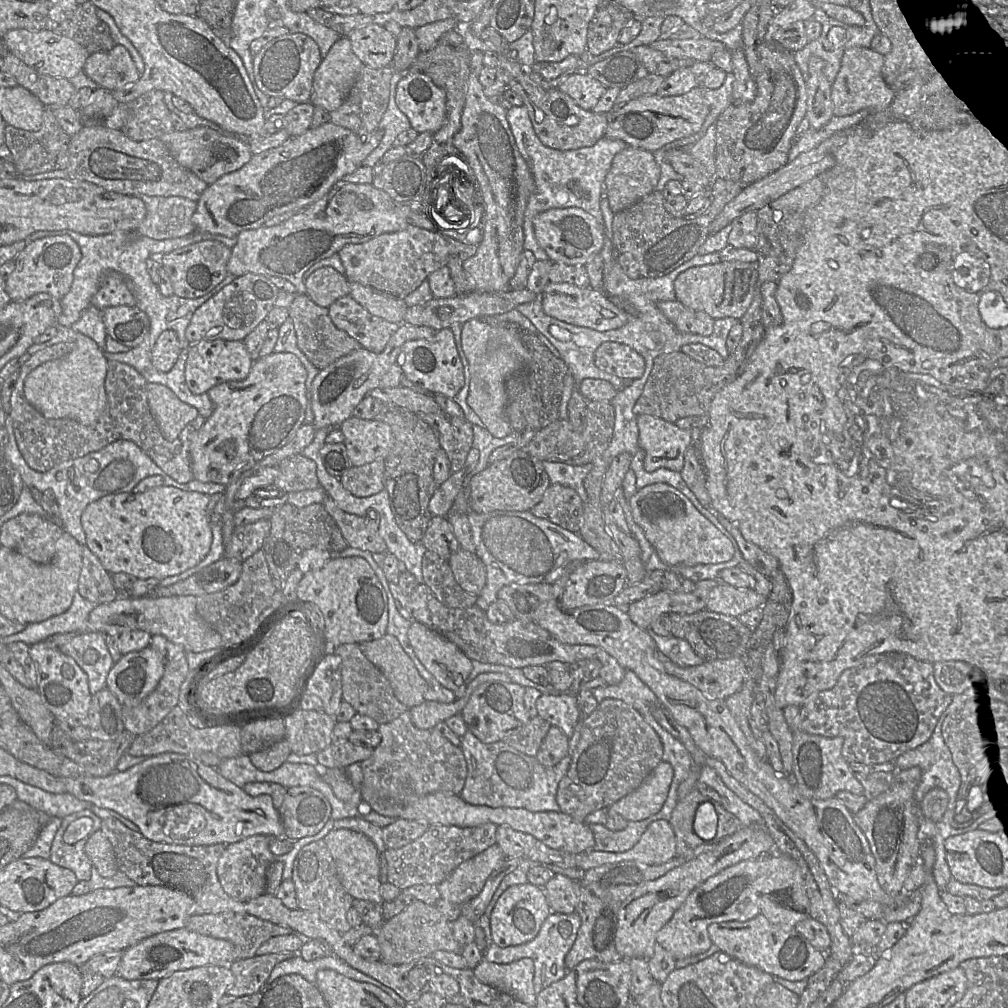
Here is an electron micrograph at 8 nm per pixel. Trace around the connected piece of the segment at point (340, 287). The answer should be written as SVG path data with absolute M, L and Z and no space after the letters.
M321 267L305 280L306 295L318 306L328 308L339 298L349 295L349 281L332 267Z

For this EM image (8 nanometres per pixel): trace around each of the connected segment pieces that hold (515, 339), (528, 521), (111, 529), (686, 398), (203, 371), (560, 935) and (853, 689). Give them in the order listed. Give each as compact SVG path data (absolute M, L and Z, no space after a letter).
M471 319L463 323L461 328L461 348L468 362L470 374L467 405L495 438L504 438L512 433L505 413L505 383L510 376L520 371L527 361L527 350L518 329L522 328L490 324L485 319Z
M469 509L466 512L475 545L475 554L482 561L486 570L486 584L477 596L475 605L486 609L497 600L498 591L510 584L553 584L562 571L572 561L597 560L600 554L591 547L578 533L573 533L546 519L539 518L530 511L493 511L477 513Z
M161 485L144 492L123 492L104 496L90 503L81 515L86 546L110 573L127 573L137 579L174 576L198 565L209 553L212 530L207 505L210 495Z
M758 293L739 321L743 329L741 341L735 352L720 366L705 366L682 352L657 356L642 394L633 407L633 413L637 417L647 414L670 423L689 416L707 415L716 393L742 372L748 358L764 337L766 327L762 322L762 297Z
M200 340L189 345L185 365L185 383L193 394L207 393L212 387L245 379L252 367L251 359L243 341L238 340Z
M577 911L570 914L551 912L534 939L524 944L508 947L499 947L491 942L484 952L483 959L498 964L507 964L524 958L532 959L534 963L533 988L538 994L567 974L565 957L576 940L580 925L581 918Z
M903 652L867 657L861 664L846 669L831 689L819 692L801 706L799 730L828 738L842 737L843 756L851 762L885 763L927 742L954 695L944 691L936 680L935 663Z

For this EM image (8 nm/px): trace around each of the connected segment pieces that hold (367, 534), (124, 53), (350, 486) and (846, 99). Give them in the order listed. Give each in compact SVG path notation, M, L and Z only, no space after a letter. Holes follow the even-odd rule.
M326 495L322 505L335 520L347 545L370 553L387 553L384 540L378 531L378 514L370 510L367 517L350 514L341 510ZM369 516L375 520L369 519Z
M118 44L109 51L90 54L82 70L99 87L110 92L132 86L141 75L129 51Z
M384 460L351 466L339 480L344 489L356 497L377 494L384 489Z
M851 47L842 57L841 67L833 83L832 98L835 115L847 116L868 109L881 112L890 109L896 92L885 82L885 56L872 48Z

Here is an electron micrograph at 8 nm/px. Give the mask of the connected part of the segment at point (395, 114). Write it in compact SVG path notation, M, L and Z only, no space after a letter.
M393 72L389 101L378 127L383 130L384 134L379 145L363 161L364 166L374 167L380 158L392 148L392 143L397 135L410 129L408 118L398 109L395 102L396 87L402 74Z

